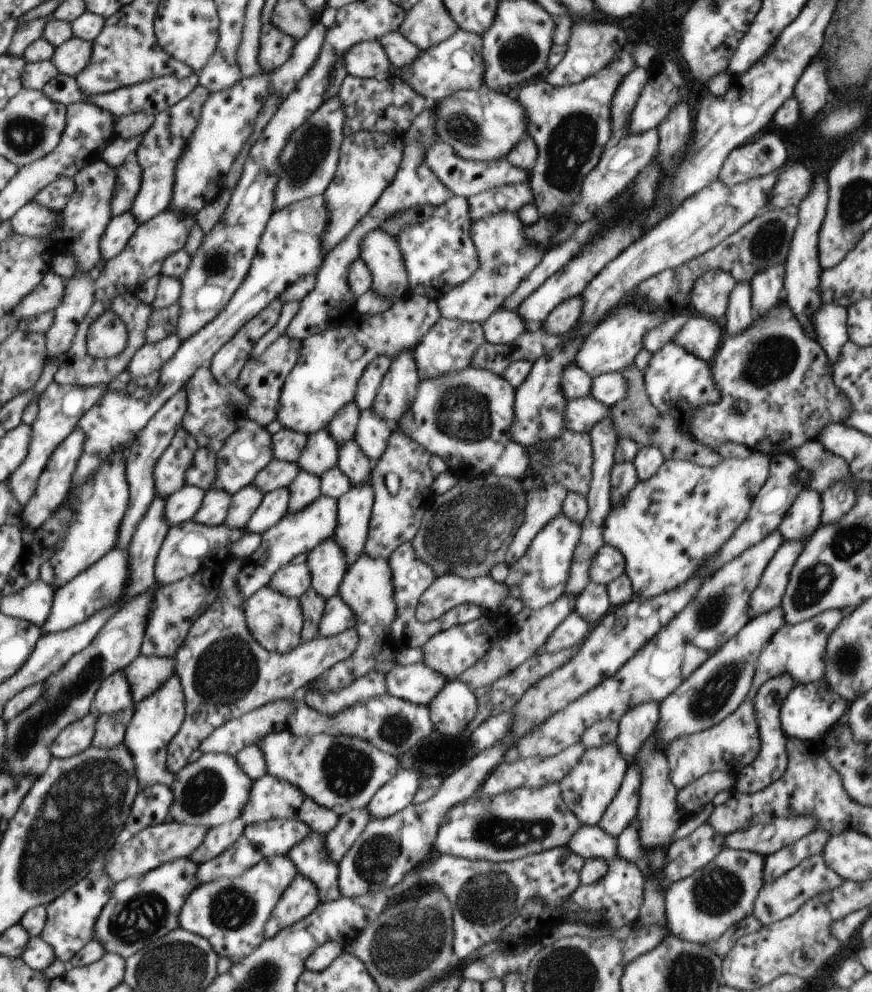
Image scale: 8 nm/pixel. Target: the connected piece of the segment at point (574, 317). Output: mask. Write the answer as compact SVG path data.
M582 294L574 296L556 306L544 322L542 322L542 330L548 334L566 334L568 330L572 329L574 324L577 324L580 316L582 316Z

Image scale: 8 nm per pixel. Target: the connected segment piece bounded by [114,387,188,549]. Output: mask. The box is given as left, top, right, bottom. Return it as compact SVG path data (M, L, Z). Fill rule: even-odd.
M184 387L171 399L164 404L164 407L152 416L150 423L136 436L132 442L128 454L126 454L126 478L129 485L129 502L122 524L118 528L118 540L114 544L114 548L127 548L130 545L131 538L136 532L138 522L142 520L142 516L146 514L146 510L150 508L152 500L155 498L154 490L154 466L158 462L158 458L162 456L162 452L168 448L174 434L178 432L178 428L183 427L184 414L186 413L188 400L186 398L186 390Z

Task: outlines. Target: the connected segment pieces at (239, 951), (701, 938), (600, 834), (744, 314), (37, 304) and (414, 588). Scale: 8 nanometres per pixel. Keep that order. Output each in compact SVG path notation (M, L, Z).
M264 858L240 877L225 877L194 888L178 914L178 926L206 938L218 957L240 962L255 952L266 939L266 925L272 910L298 874L290 858Z
M723 849L701 870L671 883L664 900L669 933L687 942L714 942L728 928L751 916L756 896L763 886L764 858L756 852Z
M597 825L580 826L580 830L570 838L566 846L585 860L602 858L610 863L618 857L616 854L617 838L606 834Z
M736 282L729 297L726 318L722 322L724 335L734 336L744 332L754 322L754 316L751 282Z
M48 273L43 283L38 284L31 295L24 296L24 299L20 300L20 304L16 308L12 308L12 312L9 314L22 319L56 310L62 302L65 284L66 280L60 278L58 274Z
M406 542L399 548L396 548L396 551L392 552L390 556L389 564L392 570L394 602L396 604L396 618L392 622L391 634L399 647L422 648L432 636L444 632L444 630L449 630L454 626L468 625L470 622L481 618L485 614L486 611L484 608L480 608L480 606L474 606L474 604L459 604L447 614L440 616L438 620L432 620L432 622L426 623L420 622L416 618L416 608L418 607L418 600L424 593L424 590L427 590L434 583L436 577L432 568L418 558L411 542Z

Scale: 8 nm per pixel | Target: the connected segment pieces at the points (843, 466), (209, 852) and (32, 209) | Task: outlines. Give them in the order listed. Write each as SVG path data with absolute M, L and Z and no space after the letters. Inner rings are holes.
M816 439L808 440L808 444L802 444L789 455L798 462L801 469L810 472L808 487L816 490L820 495L834 482L848 480L852 475L846 460L828 452Z
M238 816L232 822L226 822L219 826L210 827L203 844L190 856L190 860L196 865L203 864L208 860L216 859L222 852L228 851L236 840L243 836L248 825Z
M31 201L22 206L9 222L15 235L44 238L56 228L56 218L58 214Z

